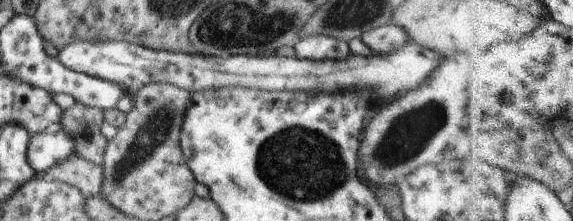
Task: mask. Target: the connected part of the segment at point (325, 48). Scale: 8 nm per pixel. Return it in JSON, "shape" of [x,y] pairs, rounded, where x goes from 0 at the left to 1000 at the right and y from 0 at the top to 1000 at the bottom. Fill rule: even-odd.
{"shape":[[[545,154],[511,213],[524,271],[600,271],[613,244],[607,195],[590,172],[576,172],[569,154]]]}

